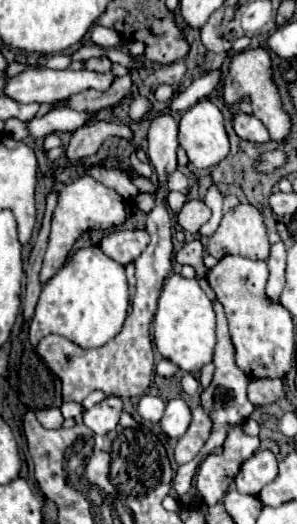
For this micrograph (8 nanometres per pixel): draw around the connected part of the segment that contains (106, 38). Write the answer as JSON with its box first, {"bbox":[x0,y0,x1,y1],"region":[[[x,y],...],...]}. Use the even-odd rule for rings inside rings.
{"bbox":[90,24,122,48],"region":[[[98,24],[94,26],[90,38],[92,38],[94,44],[98,44],[102,48],[116,48],[116,46],[122,44],[122,36],[116,30],[104,28],[104,26],[98,26]]]}

